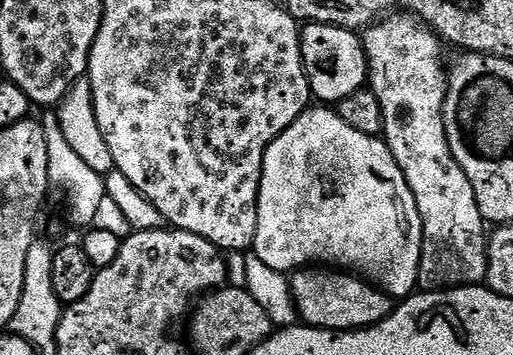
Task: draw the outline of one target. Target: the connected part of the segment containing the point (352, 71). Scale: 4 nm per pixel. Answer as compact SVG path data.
M304 24L299 37L307 81L311 87L311 95L316 101L327 106L338 105L340 100L349 98L349 94L368 83L367 55L362 39L356 33L337 26Z

